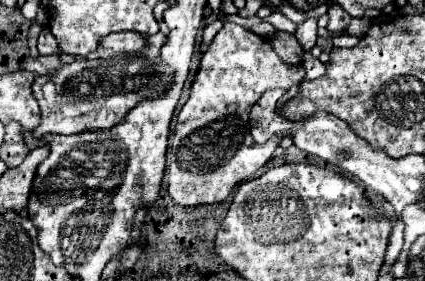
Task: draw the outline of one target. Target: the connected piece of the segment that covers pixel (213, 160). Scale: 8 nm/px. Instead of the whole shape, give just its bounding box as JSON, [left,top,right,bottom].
[166,22,304,206]

